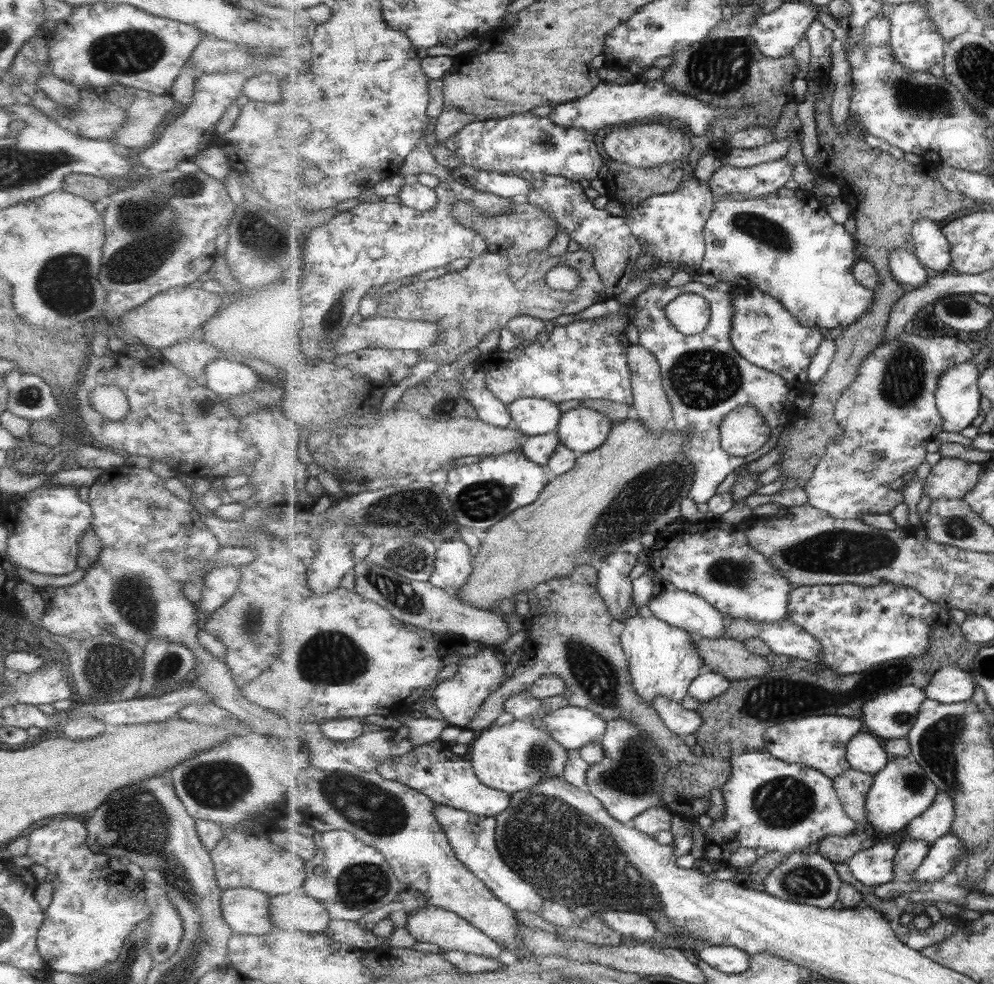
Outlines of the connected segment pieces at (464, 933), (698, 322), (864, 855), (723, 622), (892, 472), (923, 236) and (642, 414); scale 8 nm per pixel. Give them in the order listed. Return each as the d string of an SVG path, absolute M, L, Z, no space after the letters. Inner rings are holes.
M423 903L426 907L407 913L406 930L419 942L436 944L446 951L466 952L487 958L498 959L503 954L502 946L492 936L483 932L477 925L471 924L465 917L459 916L456 912L446 908L439 908L437 905Z
M685 292L667 306L669 320L683 335L702 333L711 317L710 303L701 295Z
M880 839L847 862L853 877L864 885L879 886L895 879L897 846Z
M662 579L657 580L657 586L653 590L652 597L645 609L648 614L652 614L655 618L667 622L674 628L685 630L694 642L701 638L727 638L725 637L725 626L731 624L729 616L716 610L707 600L676 588L672 582Z
M903 331L891 340L885 340L864 360L856 382L843 392L836 405L836 421L844 430L838 438L829 440L825 456L818 458L819 464L807 486L808 504L828 512L837 519L861 519L864 514L889 514L905 498L896 484L913 475L927 456L927 444L937 440L943 432L944 420L937 406L936 390L941 374L956 364L973 360L973 350L965 340L955 336L923 338Z
M923 218L912 228L912 235L917 246L917 259L932 273L954 272L951 243L943 234L939 221Z
M639 342L628 350L628 361L632 369L634 409L638 420L643 421L656 435L671 427L674 418L672 404L664 388L664 374L657 357Z

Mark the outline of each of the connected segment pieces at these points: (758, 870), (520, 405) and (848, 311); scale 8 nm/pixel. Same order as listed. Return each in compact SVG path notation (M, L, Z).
M768 852L766 855L760 857L753 866L748 866L743 870L736 867L737 874L735 878L733 878L733 881L741 883L747 888L765 891L765 880L769 878L771 872L775 872L775 868L779 868L778 866L785 857L790 857L790 854Z
M528 398L513 401L510 405L511 428L528 436L555 432L559 426L562 412L550 400Z
M781 188L778 193L765 196L734 198L717 196L716 204L704 228L706 236L705 260L702 273L712 275L718 282L738 281L744 288L758 288L777 297L799 320L809 328L818 328L825 338L837 339L846 327L852 326L872 310L876 294L857 282L854 267L858 262L855 248L857 239L845 230L811 192Z

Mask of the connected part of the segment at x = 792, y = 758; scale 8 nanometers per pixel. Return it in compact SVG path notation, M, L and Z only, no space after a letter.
M807 716L807 718L799 718L799 720L781 722L773 728L768 728L768 743L764 748L769 754L788 761L789 764L803 764L815 768L833 779L852 768L852 764L847 759L848 744L864 730L866 729L861 718Z

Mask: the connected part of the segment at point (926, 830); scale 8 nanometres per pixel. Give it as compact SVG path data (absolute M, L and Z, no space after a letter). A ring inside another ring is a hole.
M941 790L933 806L909 824L907 838L926 840L934 844L952 830L955 819L956 802L952 796Z

